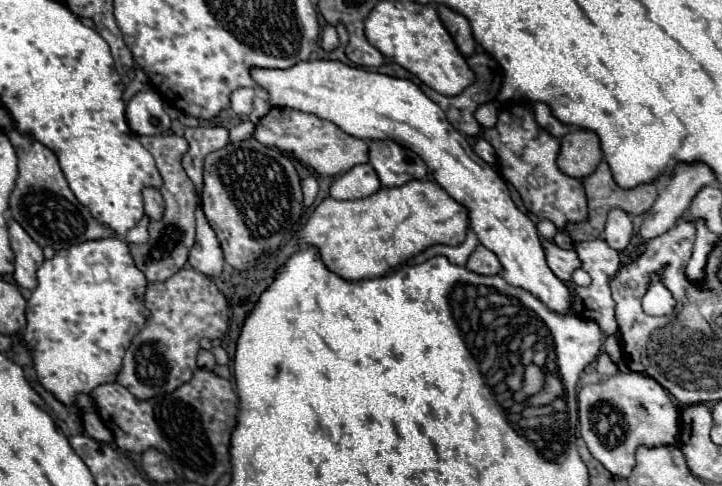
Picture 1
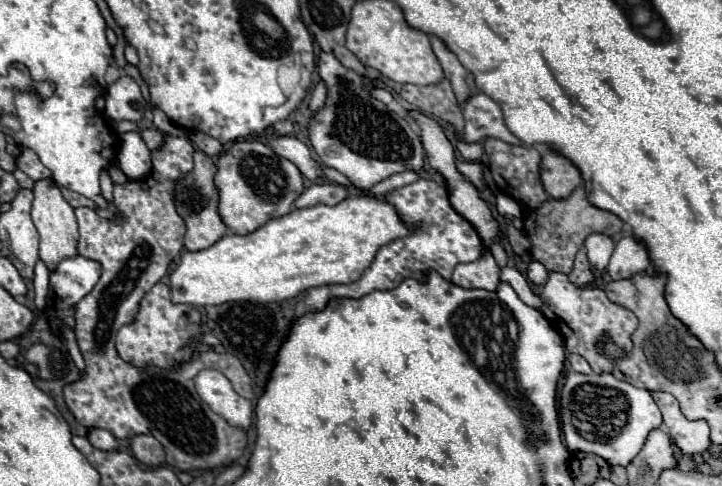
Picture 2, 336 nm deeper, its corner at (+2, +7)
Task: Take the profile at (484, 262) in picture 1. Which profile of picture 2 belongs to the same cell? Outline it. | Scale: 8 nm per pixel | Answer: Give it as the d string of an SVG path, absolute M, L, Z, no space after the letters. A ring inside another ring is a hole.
M485 251L477 261L461 263L453 271L451 283L463 289L485 289L497 291L499 285L499 265L495 263L493 255Z

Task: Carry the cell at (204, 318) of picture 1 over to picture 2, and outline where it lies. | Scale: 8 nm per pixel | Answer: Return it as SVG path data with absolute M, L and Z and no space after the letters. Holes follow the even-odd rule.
M157 283L139 303L139 311L135 319L121 327L117 333L117 353L123 361L143 369L147 365L155 365L161 369L173 367L177 361L173 355L183 349L189 341L193 341L201 333L201 315L195 307L189 305L173 305L169 297L169 287L165 283Z

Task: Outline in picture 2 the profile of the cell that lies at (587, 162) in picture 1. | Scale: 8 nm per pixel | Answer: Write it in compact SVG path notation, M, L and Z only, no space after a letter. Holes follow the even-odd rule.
M549 151L541 163L541 183L549 197L567 199L583 181L581 173L569 159Z

